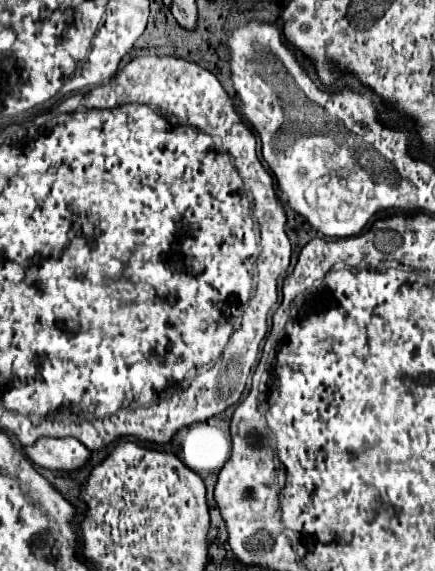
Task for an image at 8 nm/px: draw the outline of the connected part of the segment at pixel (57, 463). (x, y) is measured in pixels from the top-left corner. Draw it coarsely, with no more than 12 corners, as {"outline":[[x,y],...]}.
{"outline":[[39,438],[31,462],[51,470],[81,468],[91,452],[75,438]]}

